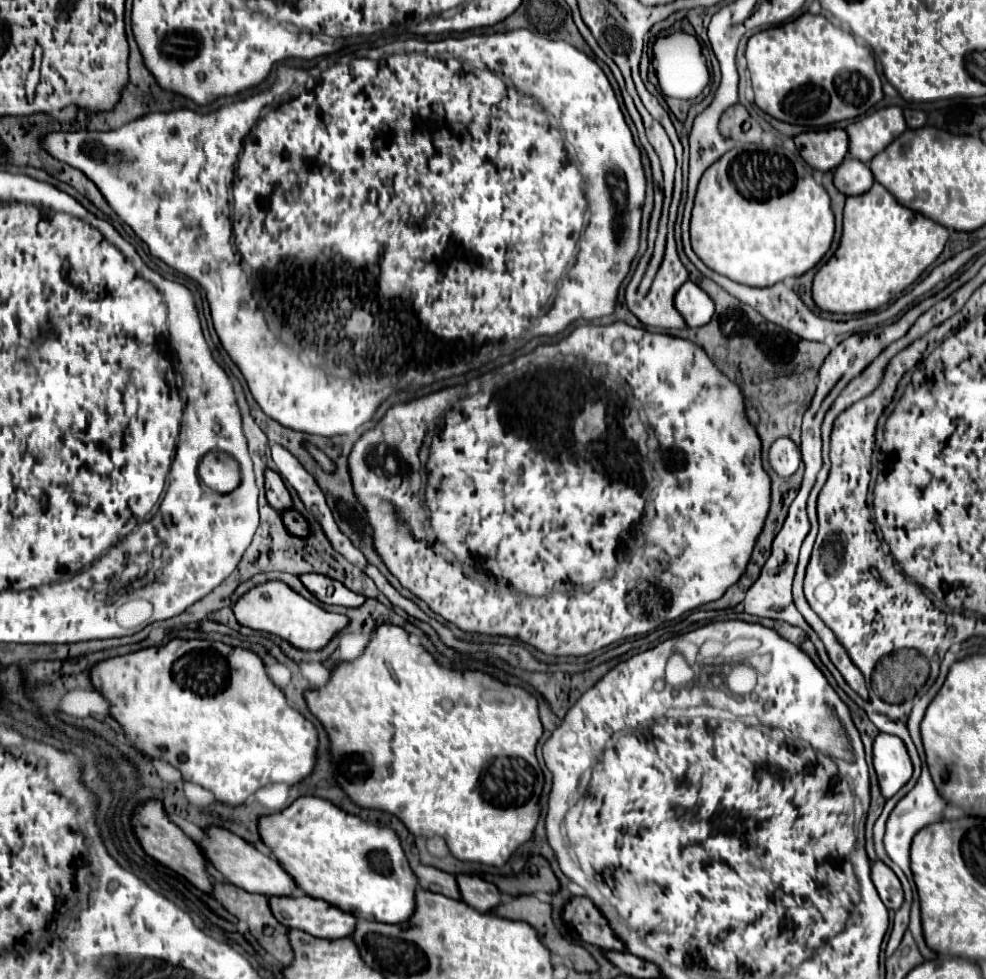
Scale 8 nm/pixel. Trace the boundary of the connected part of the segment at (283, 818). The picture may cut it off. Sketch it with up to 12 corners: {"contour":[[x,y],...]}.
{"contour":[[321,797],[259,817],[295,885],[403,923],[417,879],[393,829]]}

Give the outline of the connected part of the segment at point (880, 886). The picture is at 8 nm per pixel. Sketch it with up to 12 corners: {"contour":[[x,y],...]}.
{"contour":[[883,861],[871,865],[885,907],[899,909],[903,889],[897,875]]}

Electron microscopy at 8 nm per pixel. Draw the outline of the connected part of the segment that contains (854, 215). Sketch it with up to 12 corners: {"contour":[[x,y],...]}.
{"contour":[[881,183],[847,197],[821,311],[885,307],[941,255],[943,225]]}

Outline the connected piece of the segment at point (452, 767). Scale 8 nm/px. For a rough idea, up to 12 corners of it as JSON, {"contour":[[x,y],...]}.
{"contour":[[401,627],[305,691],[355,805],[505,865],[537,701]]}

